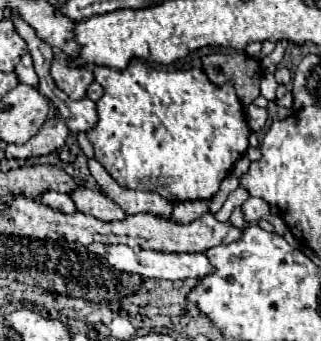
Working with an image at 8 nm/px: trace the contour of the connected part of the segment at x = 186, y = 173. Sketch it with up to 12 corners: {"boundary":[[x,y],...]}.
{"boundary":[[95,67],[87,131],[119,185],[211,199],[245,155],[231,83]]}

